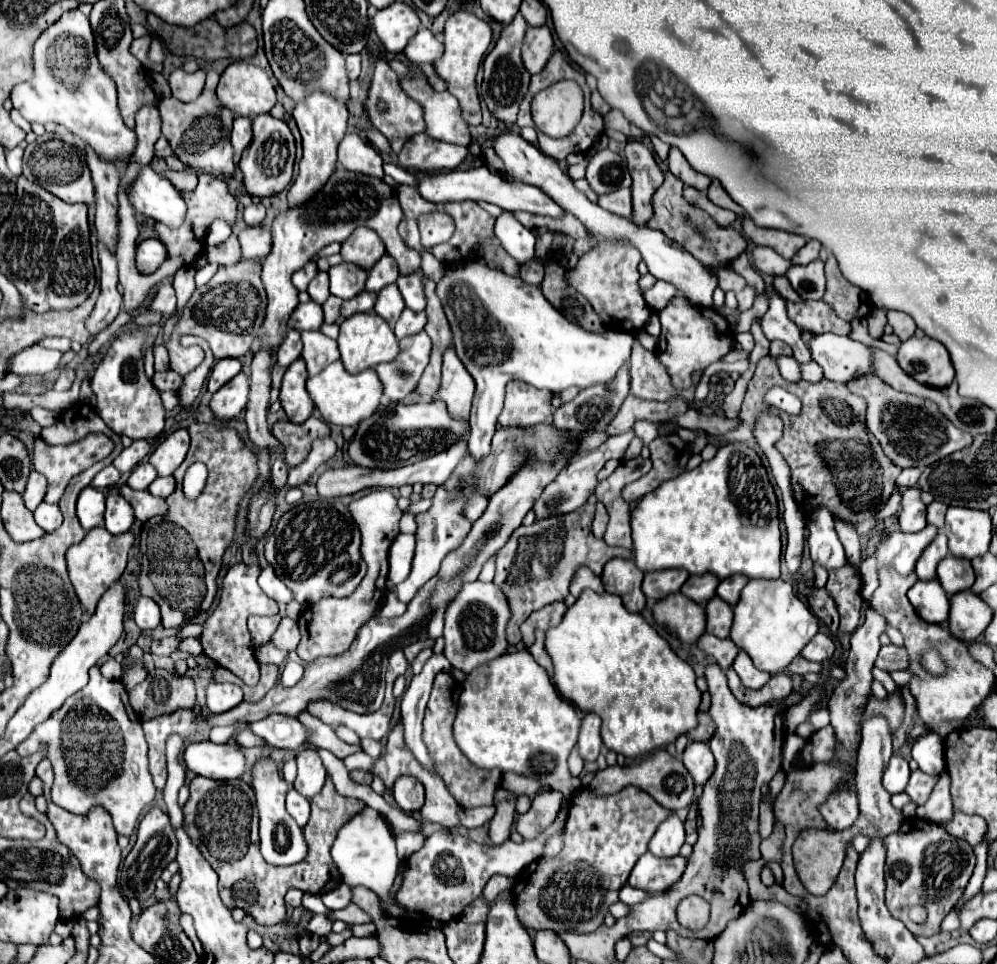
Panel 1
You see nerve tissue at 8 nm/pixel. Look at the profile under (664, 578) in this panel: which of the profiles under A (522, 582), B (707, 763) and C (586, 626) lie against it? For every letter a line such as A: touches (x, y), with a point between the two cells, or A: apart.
A: apart
B: apart
C: apart

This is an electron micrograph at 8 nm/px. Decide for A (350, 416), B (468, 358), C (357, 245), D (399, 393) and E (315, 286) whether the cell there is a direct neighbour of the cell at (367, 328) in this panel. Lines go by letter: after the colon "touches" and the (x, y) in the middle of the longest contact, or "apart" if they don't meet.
A: touches (352, 372)
B: apart
C: apart
D: touches (393, 359)
E: apart

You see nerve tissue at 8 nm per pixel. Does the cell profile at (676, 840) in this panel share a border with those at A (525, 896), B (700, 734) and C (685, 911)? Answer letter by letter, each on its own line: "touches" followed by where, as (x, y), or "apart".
A: touches (655, 831)
B: apart
C: apart

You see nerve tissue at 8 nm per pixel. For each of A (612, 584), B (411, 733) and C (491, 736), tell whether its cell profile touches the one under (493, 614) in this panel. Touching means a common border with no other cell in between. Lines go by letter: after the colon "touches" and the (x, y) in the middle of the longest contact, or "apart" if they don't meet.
A: apart
B: touches (447, 660)
C: touches (486, 662)

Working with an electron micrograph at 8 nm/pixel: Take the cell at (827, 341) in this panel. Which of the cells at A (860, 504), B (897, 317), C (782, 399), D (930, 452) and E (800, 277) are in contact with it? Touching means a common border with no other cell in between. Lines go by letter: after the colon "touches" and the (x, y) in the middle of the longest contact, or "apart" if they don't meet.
A: touches (834, 380)
B: apart
C: apart
D: touches (860, 376)
E: apart

